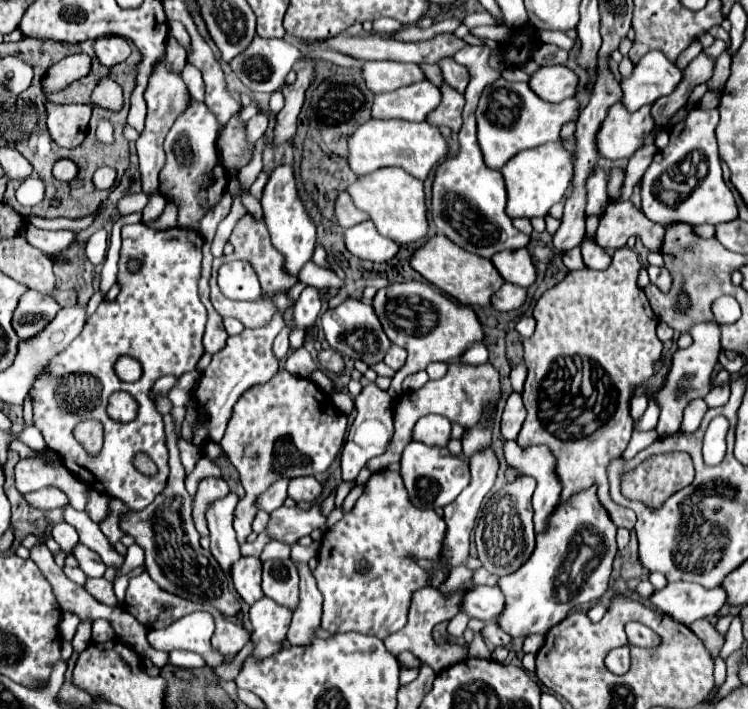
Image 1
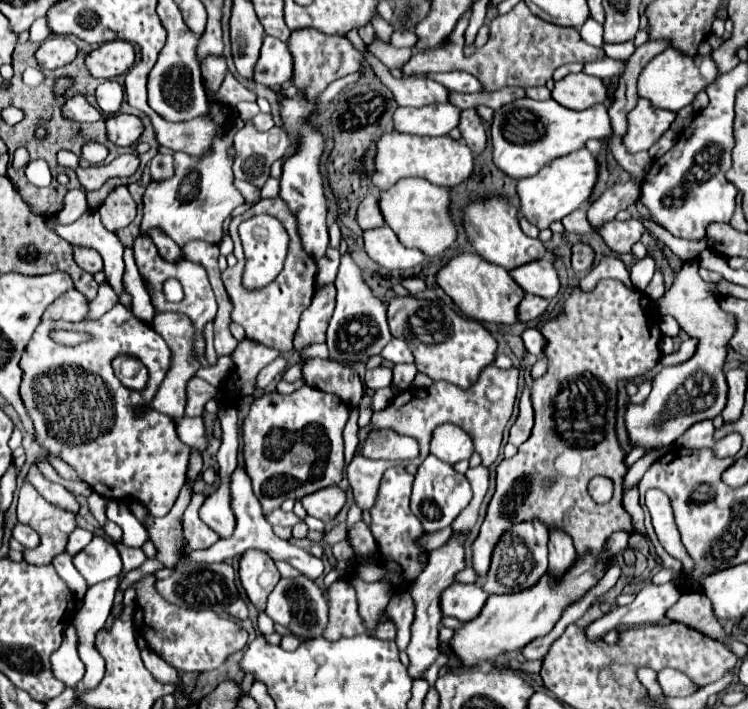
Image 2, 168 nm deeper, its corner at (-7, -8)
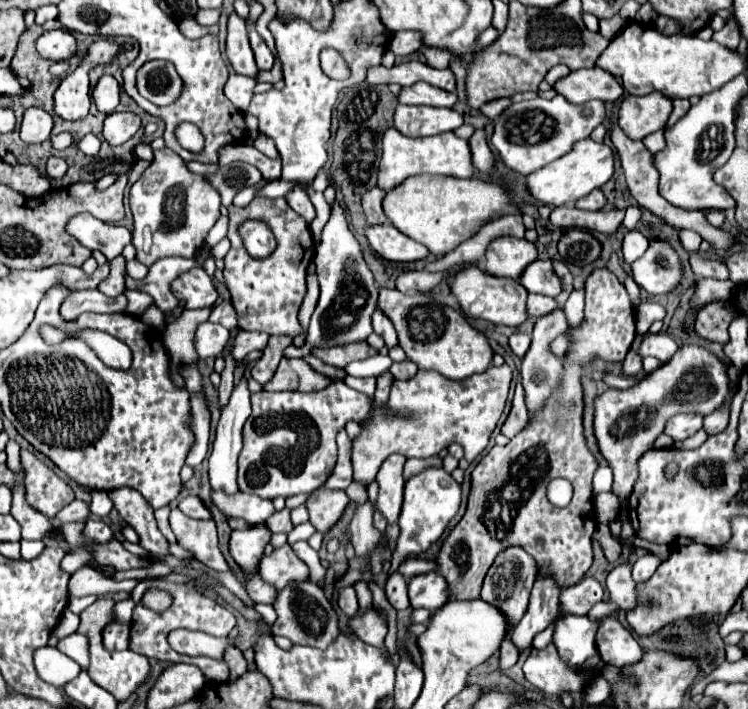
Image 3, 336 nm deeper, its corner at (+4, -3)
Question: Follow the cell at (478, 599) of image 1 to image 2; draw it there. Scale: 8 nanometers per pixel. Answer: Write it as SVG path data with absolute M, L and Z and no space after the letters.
M454 583L444 591L444 599L440 601L444 615L456 617L464 623L476 619L488 601L488 593L480 585L464 585Z

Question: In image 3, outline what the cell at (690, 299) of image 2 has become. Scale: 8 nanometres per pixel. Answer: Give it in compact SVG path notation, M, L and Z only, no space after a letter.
M683 344L669 362L647 374L639 384L627 390L609 388L593 400L593 434L597 438L601 456L613 470L611 490L619 498L621 506L627 504L627 498L637 480L637 458L645 450L653 448L655 438L665 428L665 422L673 414L681 412L695 412L701 416L713 414L727 402L729 394L731 380L727 374L727 364L703 346Z

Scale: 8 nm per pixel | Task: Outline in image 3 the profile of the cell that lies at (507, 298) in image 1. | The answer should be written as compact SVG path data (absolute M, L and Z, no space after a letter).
M529 294L529 302L527 302L527 310L531 316L535 318L541 318L541 316L547 316L551 312L555 312L559 308L557 300L555 298L549 298L549 296L541 296L541 294Z

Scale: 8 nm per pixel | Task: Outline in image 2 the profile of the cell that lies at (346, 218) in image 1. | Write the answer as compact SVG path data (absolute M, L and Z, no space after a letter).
M368 195L362 199L362 203L358 205L356 221L362 231L384 225L384 217L380 217L380 209L378 209L378 195Z

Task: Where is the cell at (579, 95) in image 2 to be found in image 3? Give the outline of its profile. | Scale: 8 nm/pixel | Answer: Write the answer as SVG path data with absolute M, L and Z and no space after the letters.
M603 68L575 70L561 78L561 82L557 82L553 88L573 104L585 104L589 100L615 102L625 94L617 78Z

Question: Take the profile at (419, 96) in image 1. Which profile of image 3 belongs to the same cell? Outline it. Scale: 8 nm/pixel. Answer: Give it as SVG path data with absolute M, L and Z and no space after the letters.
M399 104L395 110L395 128L405 136L435 136L453 132L459 126L463 126L463 116L451 108Z

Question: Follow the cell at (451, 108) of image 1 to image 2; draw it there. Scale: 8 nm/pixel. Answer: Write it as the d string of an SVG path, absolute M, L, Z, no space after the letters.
M464 109L460 113L458 129L462 133L462 139L474 153L482 153L486 147L486 131L482 127L482 119L474 109Z

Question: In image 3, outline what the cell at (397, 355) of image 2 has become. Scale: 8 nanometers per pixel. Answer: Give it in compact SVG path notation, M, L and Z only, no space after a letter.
M379 306L375 308L375 312L373 312L371 318L373 318L373 330L383 336L387 348L393 348L397 344L397 332L393 328L393 322L383 314L383 310Z

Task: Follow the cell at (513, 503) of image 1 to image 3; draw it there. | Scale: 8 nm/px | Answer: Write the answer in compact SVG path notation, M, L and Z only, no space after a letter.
M509 548L505 552L501 552L497 556L497 560L493 562L493 566L489 568L485 582L483 582L483 590L481 590L481 598L495 606L497 610L501 610L501 614L507 620L507 636L511 636L513 628L519 624L519 620L523 618L527 606L529 606L529 596L531 596L531 588L535 582L535 572L537 568L533 566L533 558L529 558L529 554L525 554L525 550L521 548Z

